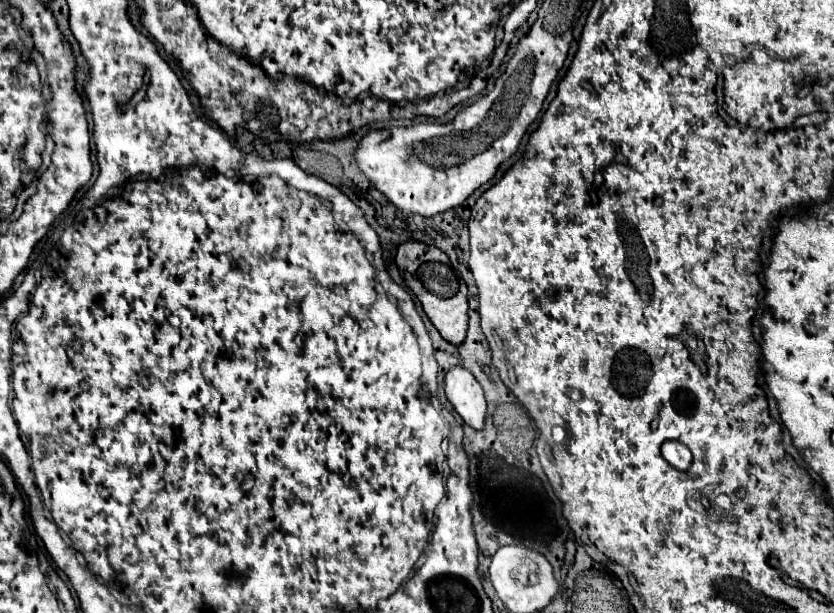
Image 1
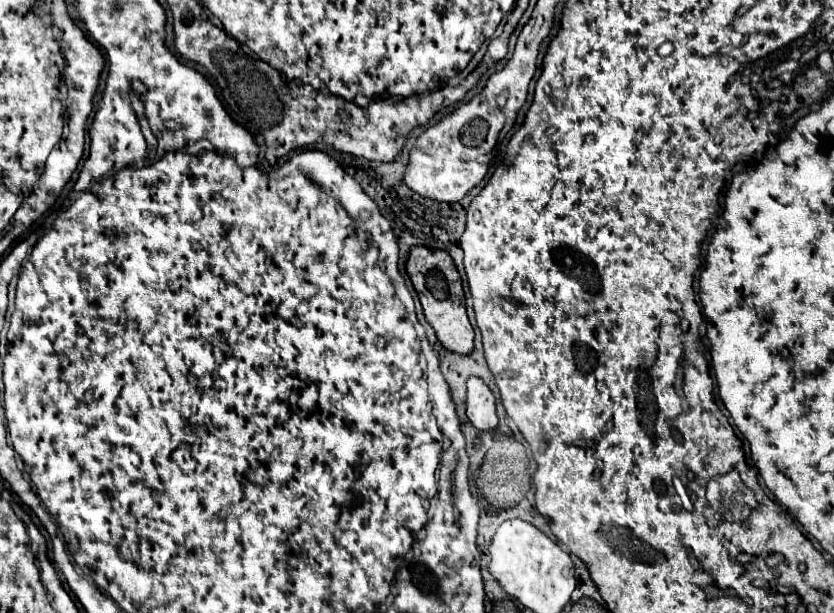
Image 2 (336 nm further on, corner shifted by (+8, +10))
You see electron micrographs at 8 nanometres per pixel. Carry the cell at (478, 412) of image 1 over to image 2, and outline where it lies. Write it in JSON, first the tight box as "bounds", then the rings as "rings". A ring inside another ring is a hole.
{"bounds":[467,378,499,430],"rings":[[[481,378],[467,380],[467,416],[477,430],[495,430],[499,420],[495,414],[495,396]]]}

